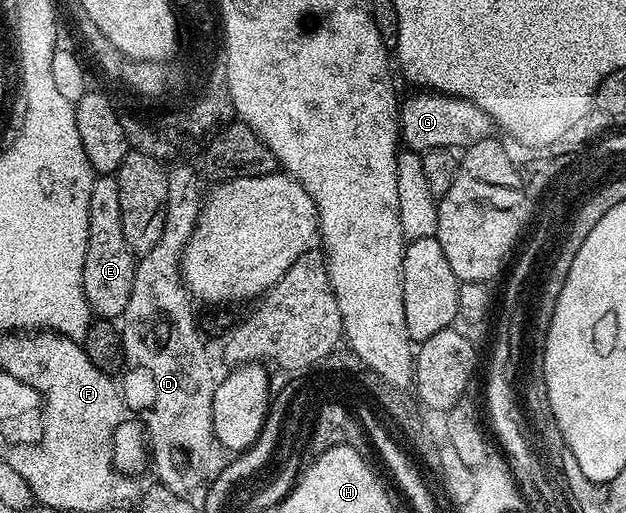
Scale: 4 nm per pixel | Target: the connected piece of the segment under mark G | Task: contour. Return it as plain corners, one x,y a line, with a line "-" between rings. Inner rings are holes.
415,92
411,99
402,103
399,111
399,129
401,142
408,150
424,152
435,148
466,148
473,142
479,142
492,133
493,123
488,114
477,104
473,104
464,98
451,98
448,94
436,94
434,92

